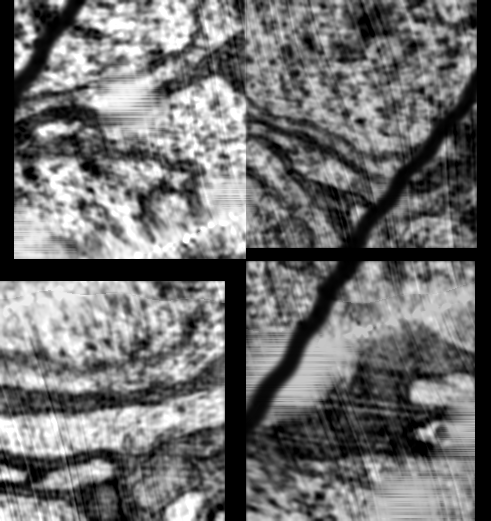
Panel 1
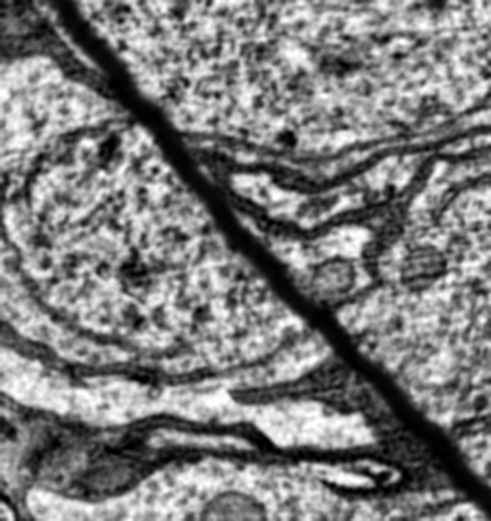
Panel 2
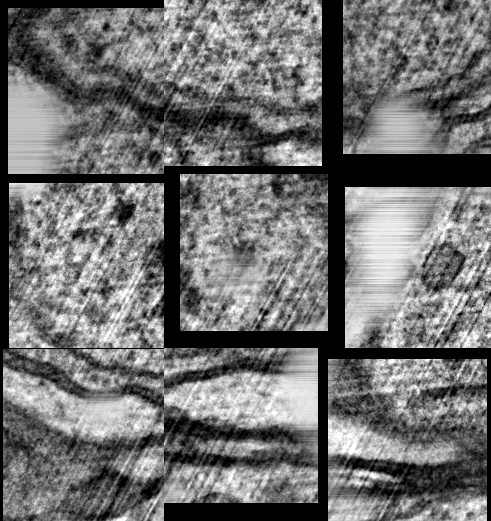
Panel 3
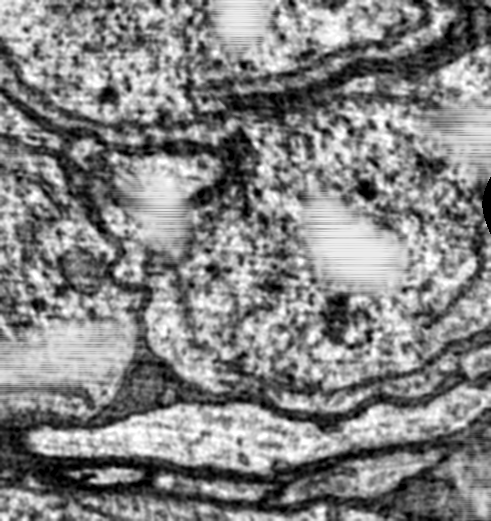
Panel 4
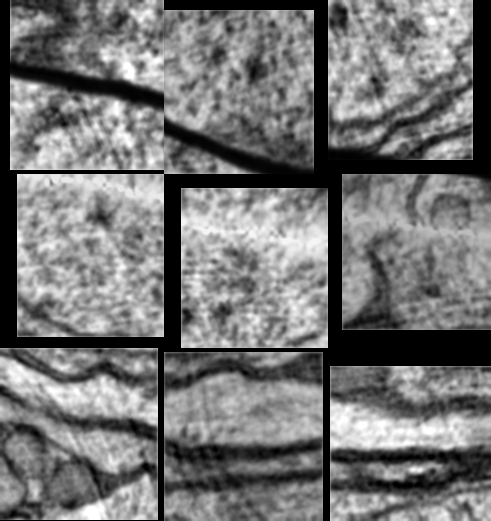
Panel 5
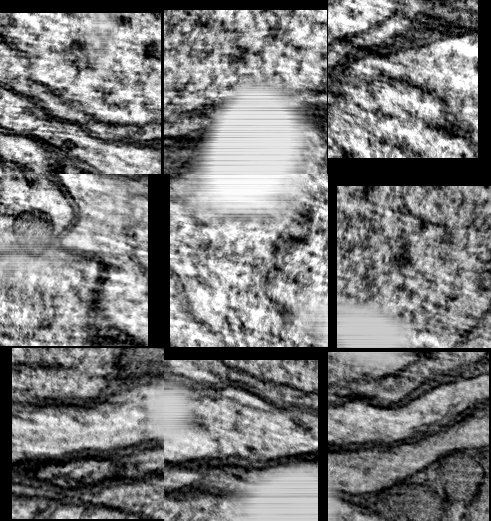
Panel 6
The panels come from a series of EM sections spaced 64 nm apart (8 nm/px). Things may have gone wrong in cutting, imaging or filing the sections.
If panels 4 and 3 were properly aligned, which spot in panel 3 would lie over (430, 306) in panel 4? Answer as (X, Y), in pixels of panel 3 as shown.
(58, 329)

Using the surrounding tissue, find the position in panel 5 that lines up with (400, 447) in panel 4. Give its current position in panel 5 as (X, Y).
(92, 424)

